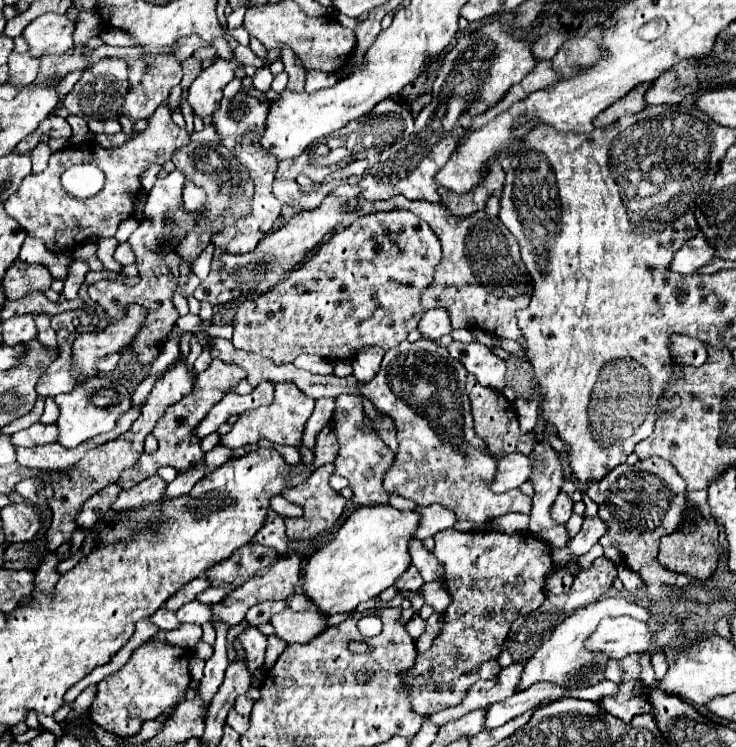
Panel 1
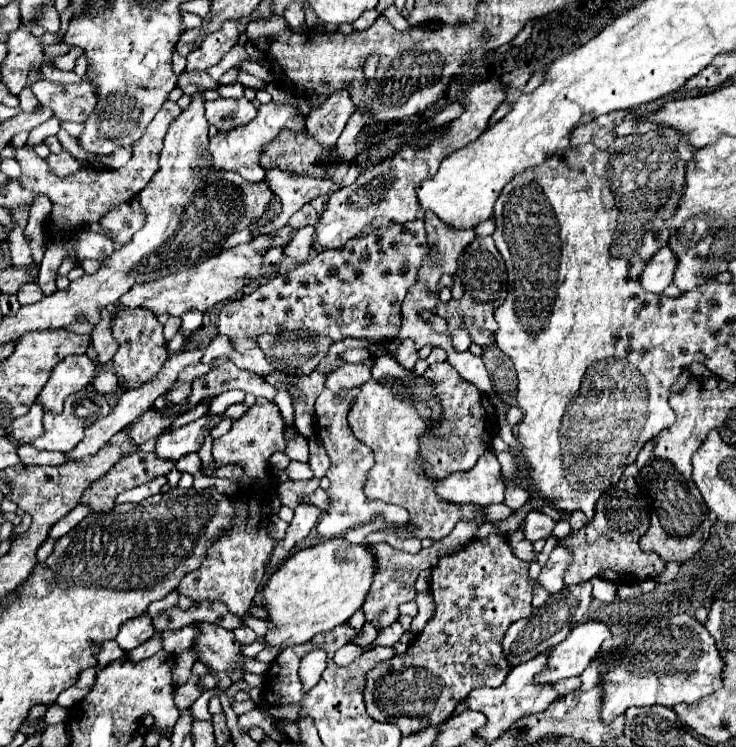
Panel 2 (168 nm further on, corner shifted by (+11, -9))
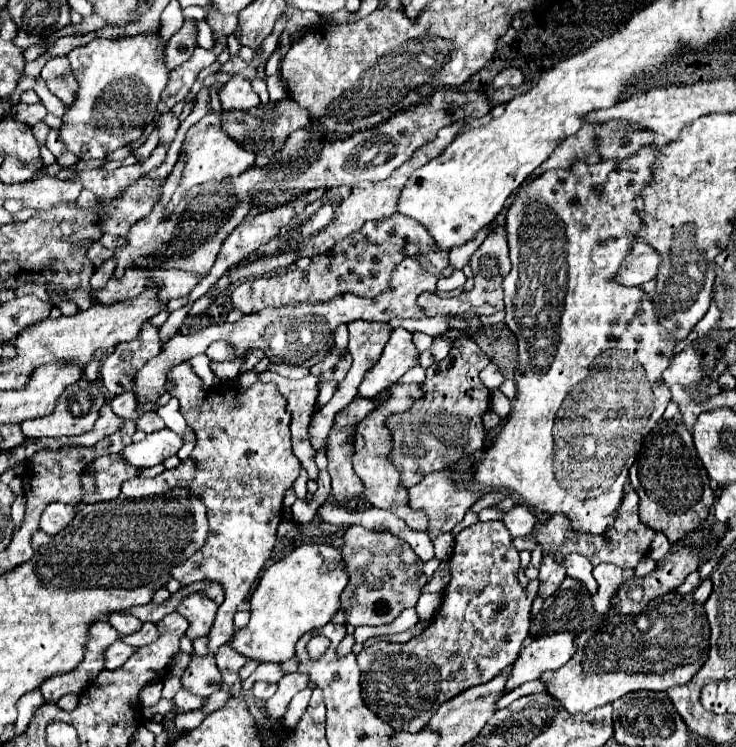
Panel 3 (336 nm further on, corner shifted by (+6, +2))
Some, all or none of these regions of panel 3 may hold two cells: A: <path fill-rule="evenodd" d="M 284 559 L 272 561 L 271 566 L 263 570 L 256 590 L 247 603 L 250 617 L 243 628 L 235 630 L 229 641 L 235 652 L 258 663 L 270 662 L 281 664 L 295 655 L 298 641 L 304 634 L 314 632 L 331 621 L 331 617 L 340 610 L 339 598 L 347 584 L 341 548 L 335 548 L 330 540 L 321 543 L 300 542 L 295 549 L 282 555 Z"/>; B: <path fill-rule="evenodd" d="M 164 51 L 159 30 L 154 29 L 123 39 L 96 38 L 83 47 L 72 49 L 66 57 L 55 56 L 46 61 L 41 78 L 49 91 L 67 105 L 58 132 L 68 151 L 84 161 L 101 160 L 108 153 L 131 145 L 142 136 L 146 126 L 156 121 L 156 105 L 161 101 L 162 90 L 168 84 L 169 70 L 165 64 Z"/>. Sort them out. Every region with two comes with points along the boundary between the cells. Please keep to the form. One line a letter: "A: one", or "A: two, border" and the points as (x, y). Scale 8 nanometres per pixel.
A: one
B: two, border (67, 56), (73, 76), (77, 80), (77, 90), (74, 93), (73, 100), (67, 106)

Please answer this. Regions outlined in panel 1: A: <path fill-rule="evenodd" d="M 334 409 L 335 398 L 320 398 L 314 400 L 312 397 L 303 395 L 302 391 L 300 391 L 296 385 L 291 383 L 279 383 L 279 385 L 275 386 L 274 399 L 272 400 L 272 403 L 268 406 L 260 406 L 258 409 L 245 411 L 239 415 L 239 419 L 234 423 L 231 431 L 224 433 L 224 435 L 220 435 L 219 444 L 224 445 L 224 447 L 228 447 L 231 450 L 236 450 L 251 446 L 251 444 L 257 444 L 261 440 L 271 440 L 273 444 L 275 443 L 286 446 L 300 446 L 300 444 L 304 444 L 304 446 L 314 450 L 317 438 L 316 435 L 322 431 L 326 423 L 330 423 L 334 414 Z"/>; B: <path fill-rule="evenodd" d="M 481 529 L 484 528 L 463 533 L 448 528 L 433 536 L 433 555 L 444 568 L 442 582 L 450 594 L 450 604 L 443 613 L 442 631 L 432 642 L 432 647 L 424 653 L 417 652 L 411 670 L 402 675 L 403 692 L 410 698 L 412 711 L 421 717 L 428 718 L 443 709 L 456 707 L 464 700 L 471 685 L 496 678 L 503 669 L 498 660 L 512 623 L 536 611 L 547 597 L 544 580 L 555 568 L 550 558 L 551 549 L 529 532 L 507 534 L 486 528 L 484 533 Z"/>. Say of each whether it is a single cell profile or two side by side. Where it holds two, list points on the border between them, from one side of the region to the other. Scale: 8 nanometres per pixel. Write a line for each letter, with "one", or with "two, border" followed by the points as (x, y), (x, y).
A: two, border (315, 400), (311, 414), (303, 427), (302, 443)
B: one

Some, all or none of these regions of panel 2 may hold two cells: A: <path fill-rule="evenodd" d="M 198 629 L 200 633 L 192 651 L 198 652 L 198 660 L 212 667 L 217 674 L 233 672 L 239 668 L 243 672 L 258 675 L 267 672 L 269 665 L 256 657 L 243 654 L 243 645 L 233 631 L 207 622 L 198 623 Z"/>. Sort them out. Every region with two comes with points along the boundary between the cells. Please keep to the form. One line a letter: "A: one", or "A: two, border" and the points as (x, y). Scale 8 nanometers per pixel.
A: one

